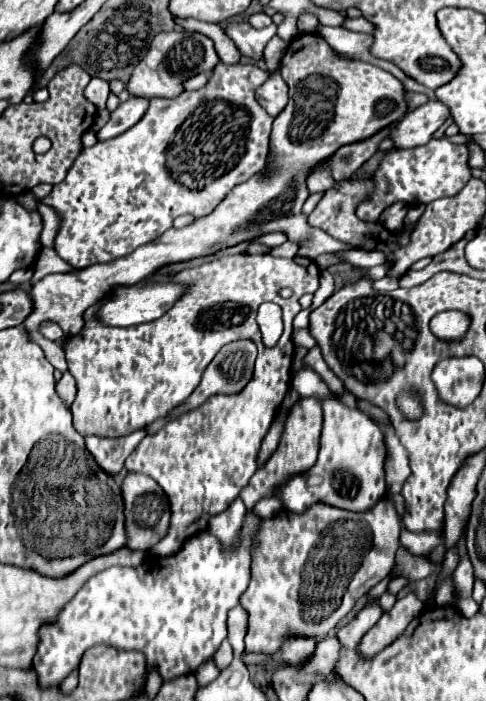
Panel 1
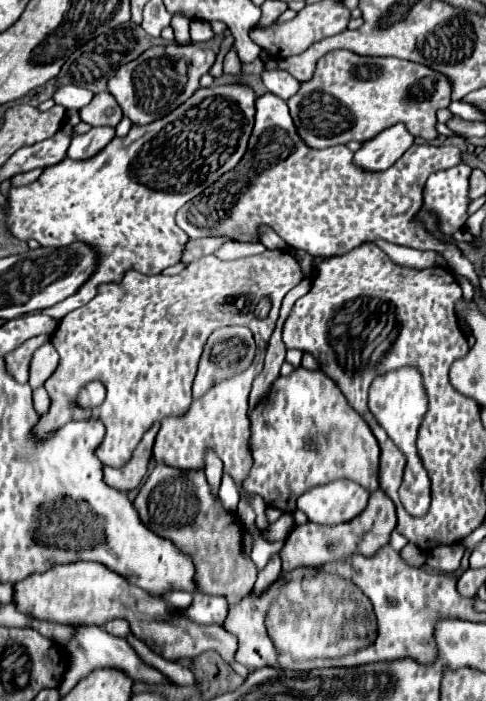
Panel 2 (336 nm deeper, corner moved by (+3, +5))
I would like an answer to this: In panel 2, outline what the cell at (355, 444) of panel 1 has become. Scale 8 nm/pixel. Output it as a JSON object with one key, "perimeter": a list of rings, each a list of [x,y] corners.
{"perimeter":[[[345,479],[309,489],[297,499],[297,509],[313,523],[337,525],[357,517],[367,507],[367,499],[369,493],[361,485]]]}

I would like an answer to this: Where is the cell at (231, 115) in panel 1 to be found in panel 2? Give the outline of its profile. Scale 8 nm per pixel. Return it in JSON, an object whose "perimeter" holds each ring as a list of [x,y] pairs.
{"perimeter":[[[213,85],[197,89],[181,107],[145,127],[131,127],[127,137],[115,137],[99,155],[87,161],[63,159],[61,163],[43,169],[41,177],[25,187],[11,187],[5,201],[5,225],[9,233],[21,241],[37,239],[45,247],[65,247],[75,241],[91,245],[99,253],[97,271],[69,299],[45,309],[53,319],[63,319],[77,307],[87,305],[101,283],[119,283],[123,271],[133,269],[145,275],[157,275],[165,267],[181,261],[189,237],[177,227],[175,213],[203,189],[215,183],[225,171],[233,169],[247,149],[247,139],[253,129],[255,93],[247,85]]]}

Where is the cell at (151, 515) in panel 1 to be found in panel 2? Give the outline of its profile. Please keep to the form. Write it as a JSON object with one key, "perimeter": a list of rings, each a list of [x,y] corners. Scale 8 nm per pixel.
{"perimeter":[[[157,465],[141,485],[135,509],[153,533],[171,539],[193,559],[197,569],[195,581],[201,593],[225,595],[227,603],[235,605],[253,591],[257,567],[243,555],[243,525],[239,517],[225,511],[219,497],[211,493],[203,469],[181,471],[169,465]]]}

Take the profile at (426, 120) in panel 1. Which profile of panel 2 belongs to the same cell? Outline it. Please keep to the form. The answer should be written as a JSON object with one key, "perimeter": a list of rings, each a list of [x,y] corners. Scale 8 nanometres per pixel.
{"perimeter":[[[393,125],[369,143],[363,143],[359,151],[353,153],[353,163],[361,165],[361,169],[369,171],[385,171],[389,169],[409,147],[413,145],[413,135],[405,129],[405,125]]]}

